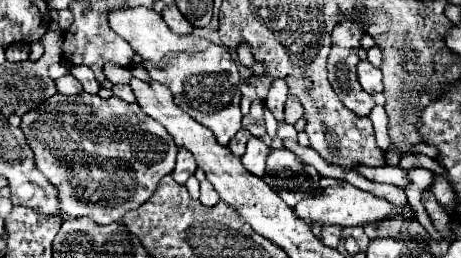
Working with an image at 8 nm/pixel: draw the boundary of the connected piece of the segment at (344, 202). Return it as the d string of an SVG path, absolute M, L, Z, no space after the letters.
M340 183L334 187L326 187L322 189L318 195L314 197L306 197L302 199L296 207L294 213L306 221L308 225L318 223L318 225L340 225L340 227L356 227L356 225L366 225L366 223L376 223L376 221L384 221L384 219L394 219L404 217L404 219L416 219L416 211L408 205L404 207L394 207L392 203L388 203L386 199L380 199L368 191L362 191L350 183Z

